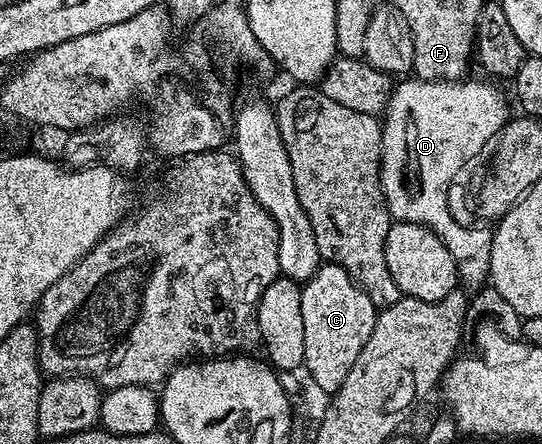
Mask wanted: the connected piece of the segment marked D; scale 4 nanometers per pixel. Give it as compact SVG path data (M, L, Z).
M403 79L403 81L394 86L391 90L391 98L387 104L385 112L381 117L383 127L383 138L381 139L381 159L379 160L379 185L383 189L383 198L387 204L387 210L391 212L395 221L404 221L405 223L413 223L414 225L424 225L429 231L433 231L433 235L437 235L441 239L441 243L445 243L445 247L449 251L449 255L453 255L455 266L459 272L459 280L468 290L478 291L488 284L491 276L491 234L490 228L472 227L471 229L459 229L459 225L455 225L455 215L453 212L453 203L449 199L449 183L453 183L451 173L459 171L459 165L463 165L472 153L480 149L484 143L496 140L502 134L504 125L508 124L507 117L507 97L498 89L490 80L487 81L471 81L472 79L460 79L458 81L420 81L418 79Z

